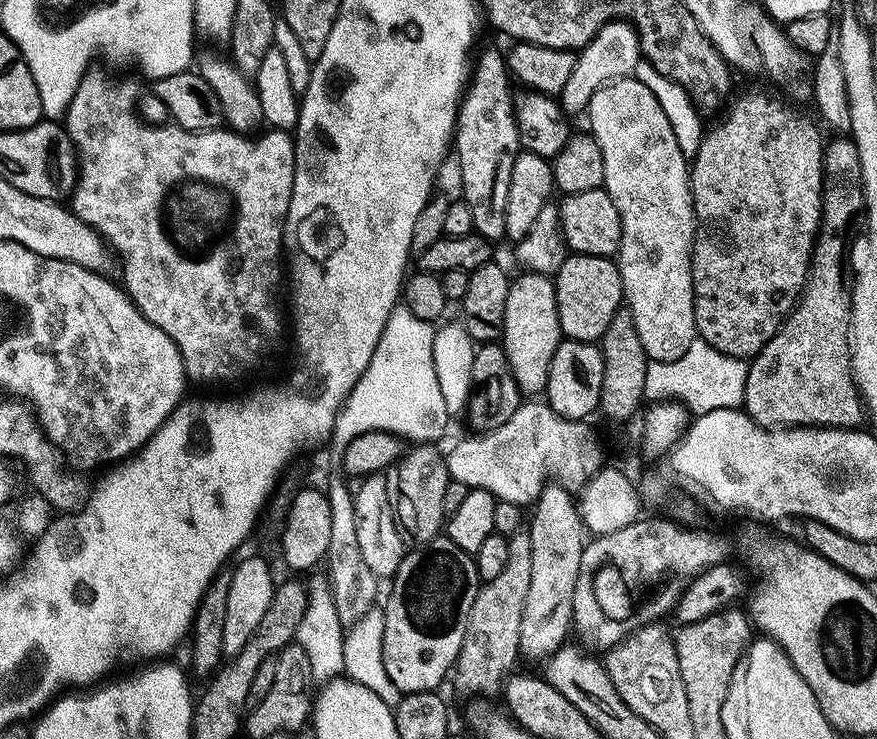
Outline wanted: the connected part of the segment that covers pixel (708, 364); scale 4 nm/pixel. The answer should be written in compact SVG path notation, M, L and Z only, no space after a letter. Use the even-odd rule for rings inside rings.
M699 336L690 344L685 354L674 362L651 360L647 364L644 397L650 402L674 399L684 404L689 413L701 416L712 410L740 408L745 398L749 363L714 350Z

